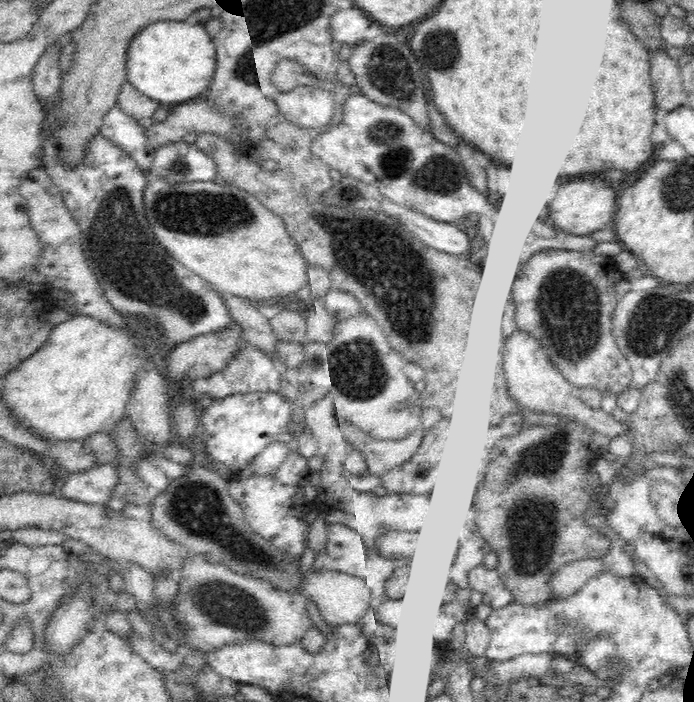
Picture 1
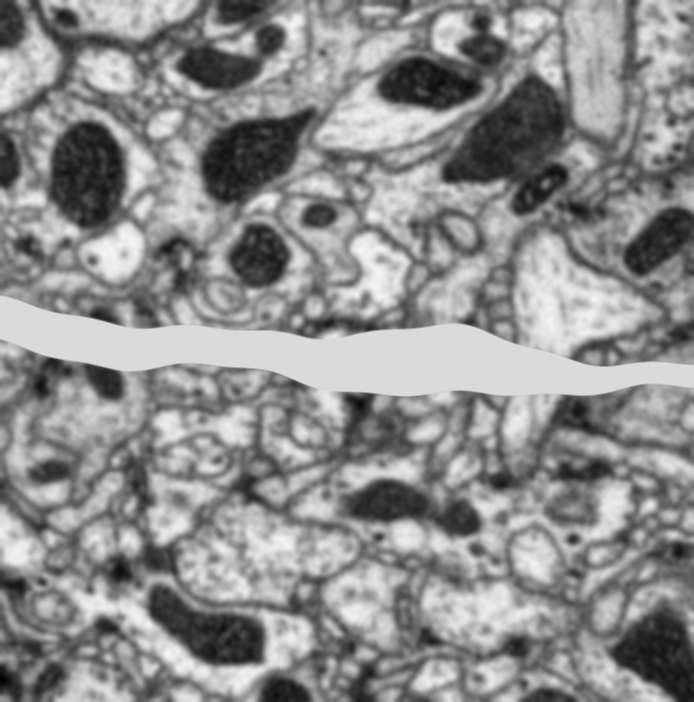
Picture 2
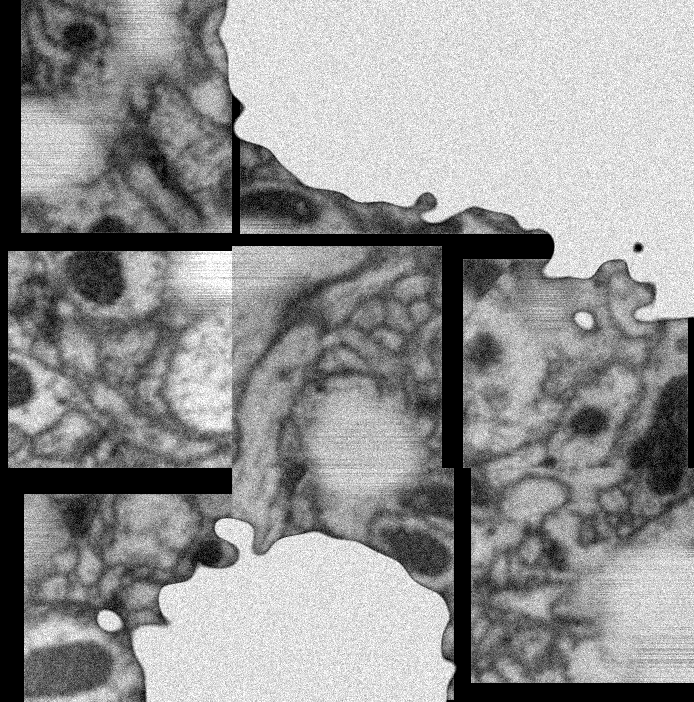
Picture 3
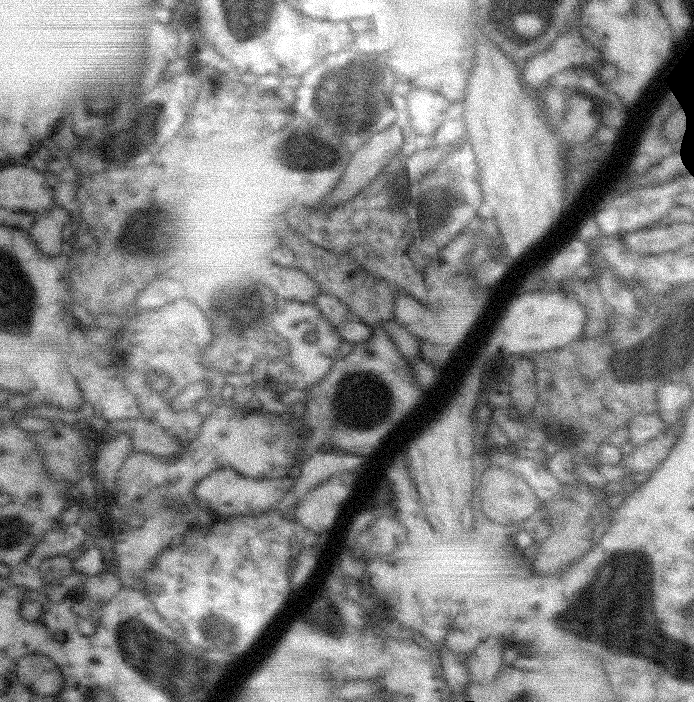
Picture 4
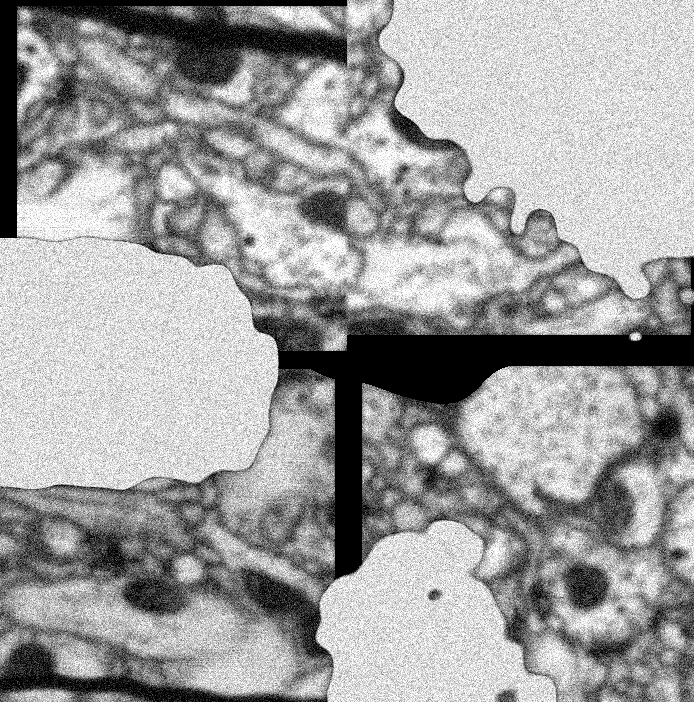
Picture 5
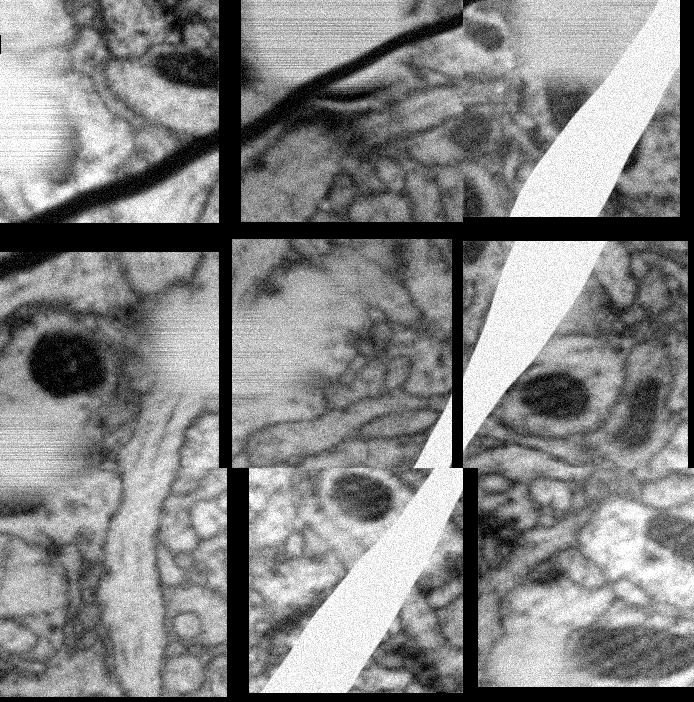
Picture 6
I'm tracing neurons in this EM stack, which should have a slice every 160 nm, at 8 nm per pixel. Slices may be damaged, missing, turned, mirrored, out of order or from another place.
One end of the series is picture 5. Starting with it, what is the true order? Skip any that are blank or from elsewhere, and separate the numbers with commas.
5, 6, 3, 1, 2, 4

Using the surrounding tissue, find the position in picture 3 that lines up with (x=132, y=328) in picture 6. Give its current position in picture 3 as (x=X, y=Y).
(x=209, y=456)

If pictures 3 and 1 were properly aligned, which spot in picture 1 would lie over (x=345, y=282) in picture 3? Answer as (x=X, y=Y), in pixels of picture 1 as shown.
(x=266, y=304)

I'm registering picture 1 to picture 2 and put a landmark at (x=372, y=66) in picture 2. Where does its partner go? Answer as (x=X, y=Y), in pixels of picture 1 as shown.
(x=279, y=205)

